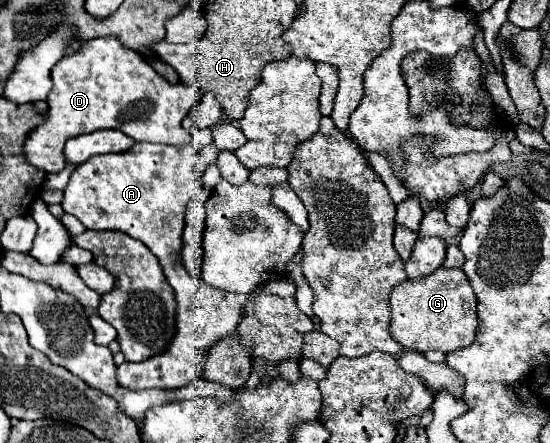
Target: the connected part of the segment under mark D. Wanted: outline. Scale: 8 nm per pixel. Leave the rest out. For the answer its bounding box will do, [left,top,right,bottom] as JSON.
[24,35,200,173]

